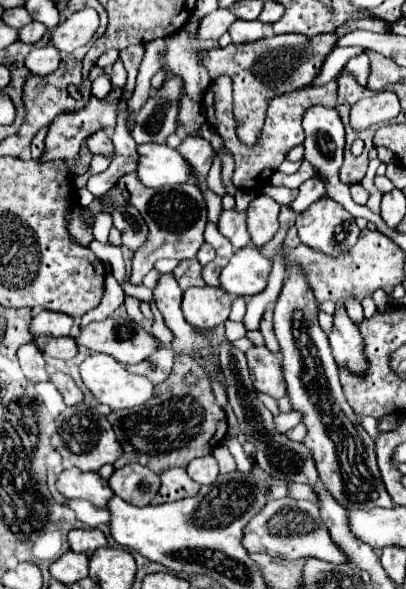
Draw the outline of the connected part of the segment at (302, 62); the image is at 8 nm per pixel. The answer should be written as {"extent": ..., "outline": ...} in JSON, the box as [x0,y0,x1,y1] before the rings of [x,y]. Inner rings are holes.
{"extent":[200,18,390,146],"outline":[[[364,18],[362,20],[348,20],[346,26],[340,26],[336,34],[320,34],[314,38],[306,38],[300,34],[282,34],[282,36],[268,36],[258,42],[250,44],[230,44],[226,48],[212,48],[206,50],[200,58],[204,68],[208,70],[210,78],[218,78],[220,74],[228,74],[233,82],[233,108],[236,120],[236,134],[246,146],[254,146],[258,142],[260,130],[264,126],[268,102],[280,94],[294,92],[298,88],[310,86],[310,82],[320,72],[320,66],[328,52],[334,48],[336,40],[354,30],[372,30],[372,32],[388,32],[390,24],[380,19]]]}

